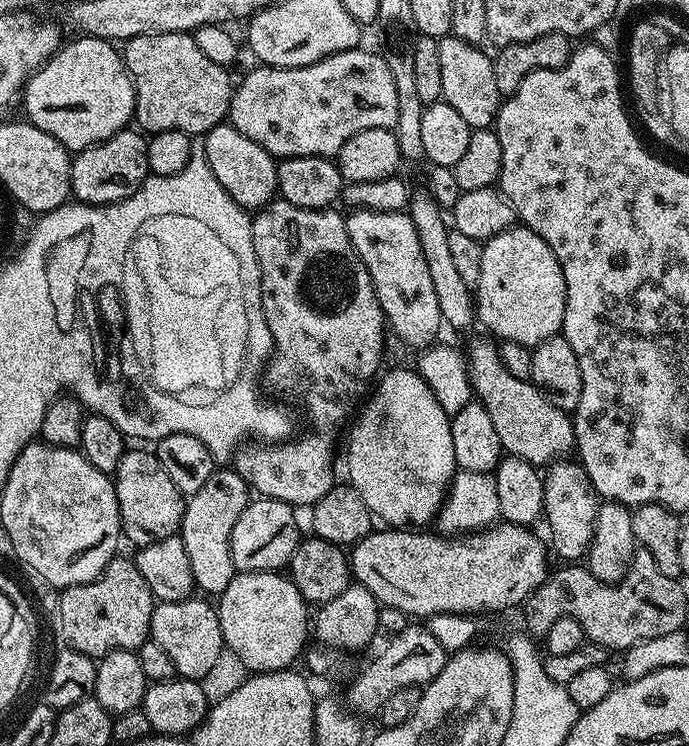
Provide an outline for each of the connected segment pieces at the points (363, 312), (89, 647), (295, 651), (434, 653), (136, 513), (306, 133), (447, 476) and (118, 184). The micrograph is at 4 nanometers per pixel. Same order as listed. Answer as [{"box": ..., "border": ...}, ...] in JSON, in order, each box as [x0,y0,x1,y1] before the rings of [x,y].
[{"box":[234,198,384,506],"border":[[[273,198],[252,216],[254,254],[261,270],[261,310],[274,346],[266,364],[268,384],[276,392],[293,396],[304,407],[316,432],[297,435],[280,443],[268,442],[263,446],[256,442],[245,443],[236,450],[234,467],[253,493],[293,506],[317,504],[337,483],[336,468],[332,465],[332,435],[365,399],[384,360],[384,311],[374,294],[370,274],[350,242],[344,216],[332,211],[336,210],[331,207],[303,208]]]},{"box":[60,554,154,658],"border":[[[123,554],[113,556],[97,580],[89,584],[75,584],[63,589],[60,596],[60,628],[64,631],[67,647],[78,650],[93,658],[103,658],[107,652],[117,652],[120,648],[135,650],[143,646],[150,636],[150,618],[154,607],[154,597],[150,586],[146,586],[146,578],[138,574],[135,559],[128,560]]]},{"box":[218,572,310,674],"border":[[[275,572],[239,573],[218,597],[224,647],[252,674],[283,672],[301,659],[310,640],[310,605],[287,575]]]},{"box":[346,623,449,714],"border":[[[409,623],[408,627],[393,635],[388,640],[389,644],[373,658],[368,669],[351,681],[352,689],[348,692],[348,700],[346,699],[349,709],[358,714],[379,713],[381,706],[386,702],[386,698],[390,698],[392,692],[426,685],[435,676],[442,674],[442,666],[446,666],[449,652],[442,646],[442,642],[438,642],[436,633],[431,627],[419,628],[416,624],[419,623]]]},{"box":[114,447,186,546],"border":[[[143,447],[125,451],[118,462],[114,473],[116,497],[118,498],[118,514],[120,515],[121,533],[135,546],[143,546],[179,533],[180,523],[184,517],[186,497],[174,486],[170,474],[162,470],[162,462],[158,462],[155,451],[143,452]]]},{"box":[228,52,398,160],"border":[[[339,52],[322,58],[310,66],[301,68],[270,68],[256,66],[256,69],[235,85],[228,120],[242,134],[254,138],[258,146],[280,160],[289,160],[295,156],[335,157],[342,150],[346,138],[354,138],[358,130],[375,128],[395,129],[398,122],[398,99],[394,88],[394,77],[383,55],[376,52]]]},{"box":[346,368,458,530],"border":[[[398,368],[386,372],[375,381],[366,403],[359,409],[360,420],[351,421],[346,480],[354,490],[358,490],[358,494],[362,494],[362,502],[366,502],[377,521],[385,520],[385,525],[401,530],[409,526],[428,526],[431,520],[433,523],[439,517],[453,476],[458,471],[454,438],[450,438],[450,414],[442,410],[432,388],[417,371]]]},{"box":[71,130,150,204],"border":[[[125,130],[123,132],[115,132],[110,138],[106,138],[100,144],[91,144],[89,148],[84,148],[80,152],[75,153],[71,157],[72,162],[72,190],[71,195],[75,197],[79,203],[82,204],[113,204],[114,202],[118,202],[119,200],[124,200],[130,194],[134,194],[139,190],[142,186],[142,182],[148,179],[150,173],[148,170],[148,140],[145,139],[143,135],[139,131],[132,132],[133,130]]]}]

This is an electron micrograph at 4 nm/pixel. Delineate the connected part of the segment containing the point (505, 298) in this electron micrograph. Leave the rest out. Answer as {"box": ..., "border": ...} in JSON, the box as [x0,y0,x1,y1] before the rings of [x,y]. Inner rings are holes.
{"box":[474,226,566,349],"border":[[[523,226],[507,228],[483,245],[482,274],[474,289],[479,323],[484,323],[497,341],[518,342],[530,349],[557,335],[566,314],[566,278],[554,250]]]}

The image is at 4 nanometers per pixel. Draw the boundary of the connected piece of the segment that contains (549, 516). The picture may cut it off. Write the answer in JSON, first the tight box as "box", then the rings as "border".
{"box":[543,458,598,562],"border":[[[561,458],[547,465],[546,471],[543,473],[543,519],[548,520],[548,528],[552,531],[551,551],[555,555],[557,552],[564,559],[561,561],[580,562],[587,557],[588,547],[591,546],[594,538],[598,497],[582,465],[573,461],[571,464],[570,461],[571,459]]]}

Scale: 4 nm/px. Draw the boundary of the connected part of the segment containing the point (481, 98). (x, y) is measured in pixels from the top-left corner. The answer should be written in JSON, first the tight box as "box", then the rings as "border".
{"box":[438,35,502,129],"border":[[[454,35],[439,37],[438,59],[442,65],[442,100],[454,106],[459,116],[472,129],[492,128],[502,103],[502,97],[494,78],[493,57],[487,56],[483,47],[462,42]]]}

